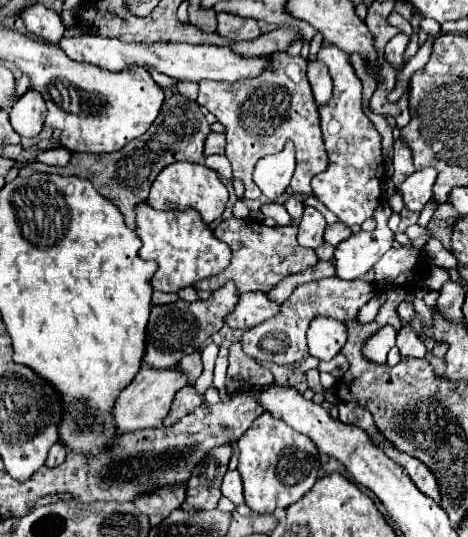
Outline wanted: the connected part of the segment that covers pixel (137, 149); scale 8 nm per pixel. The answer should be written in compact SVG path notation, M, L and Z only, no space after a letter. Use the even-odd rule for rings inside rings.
M174 93L170 99L166 99L162 103L162 109L160 109L156 121L152 123L152 127L140 139L134 139L132 143L128 143L120 151L100 153L100 155L74 153L72 161L66 167L48 167L44 163L32 163L32 165L22 167L18 171L18 175L30 177L32 173L40 171L40 173L76 175L76 177L88 179L104 199L108 199L110 203L114 203L120 209L120 213L124 215L124 223L132 231L136 231L136 215L134 215L136 211L134 209L138 203L146 203L148 193L150 193L150 185L156 179L156 175L164 167L168 167L170 163L176 163L176 161L200 163L204 139L208 133L210 133L210 125L206 121L204 113L200 111L200 105L196 101L186 99L180 93Z

